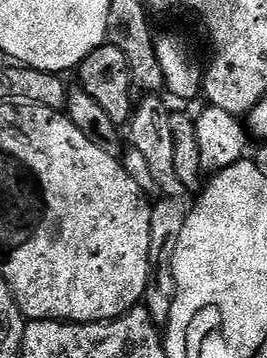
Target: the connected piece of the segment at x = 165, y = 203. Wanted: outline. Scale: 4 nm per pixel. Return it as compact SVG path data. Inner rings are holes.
M147 94L142 97L143 101L141 101L140 104L138 101L138 103L134 105L133 111L131 113L131 119L129 121L129 129L131 128L131 140L129 136L129 144L130 147L139 150L146 161L149 162L150 173L153 174L153 180L156 182L155 192L157 195L154 197L153 203L151 205L151 229L149 230L149 238L151 239L151 245L149 246L149 262L151 263L151 273L149 274L149 286L143 295L142 307L145 307L149 310L149 314L153 318L153 322L155 324L163 326L166 325L169 314L173 310L173 298L175 297L175 279L173 278L173 254L175 253L175 247L177 246L177 238L181 238L181 230L187 221L187 214L189 211L189 200L187 204L187 191L189 191L189 188L188 185L185 185L181 182L181 178L177 178L177 174L173 170L173 130L171 129L171 112L169 111L169 108L166 108L166 106L158 100L159 98L160 97L155 94Z

